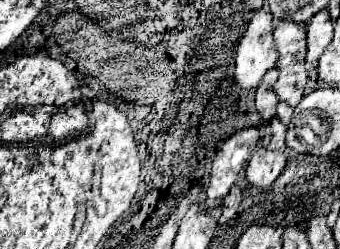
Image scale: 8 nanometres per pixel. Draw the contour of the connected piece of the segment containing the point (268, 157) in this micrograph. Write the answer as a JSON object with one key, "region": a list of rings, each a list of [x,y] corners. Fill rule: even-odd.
{"region":[[[276,118],[272,120],[272,138],[268,146],[262,146],[258,150],[254,150],[250,164],[246,168],[246,178],[250,182],[250,186],[254,188],[266,188],[270,186],[286,168],[286,126],[282,122],[278,122]]]}

